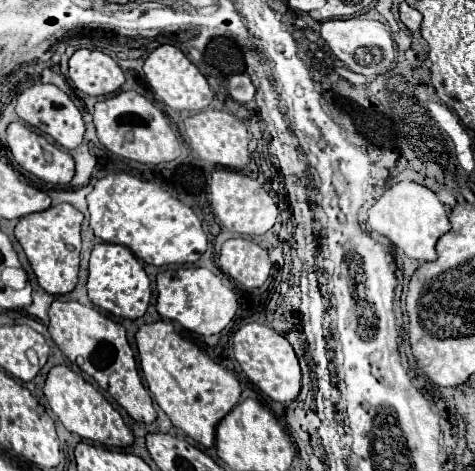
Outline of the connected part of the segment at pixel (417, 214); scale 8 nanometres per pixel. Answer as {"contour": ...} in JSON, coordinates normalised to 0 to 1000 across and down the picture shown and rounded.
{"contour":[[[846,382],[813,399],[808,412],[792,425],[792,433],[775,446],[775,480],[783,493],[821,505],[821,514],[855,544],[880,556],[897,556],[918,548],[914,522],[922,505],[947,488],[947,467],[935,433],[905,399],[863,382]]]}

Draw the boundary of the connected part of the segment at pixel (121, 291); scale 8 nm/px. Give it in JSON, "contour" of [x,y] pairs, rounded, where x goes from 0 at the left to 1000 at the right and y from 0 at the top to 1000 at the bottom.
{"contour":[[[211,514],[194,527],[189,573],[185,573],[185,633],[215,658],[253,675],[295,675],[303,671],[316,641],[316,590],[303,577],[286,544],[248,518]]]}

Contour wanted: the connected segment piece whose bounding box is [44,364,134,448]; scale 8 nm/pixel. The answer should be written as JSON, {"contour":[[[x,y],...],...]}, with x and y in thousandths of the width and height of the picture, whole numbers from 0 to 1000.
{"contour":[[[122,773],[101,790],[97,815],[93,815],[93,841],[97,841],[109,875],[139,904],[139,913],[147,913],[181,934],[211,938],[219,947],[240,947],[240,951],[261,951],[282,938],[274,909],[261,900],[257,883],[236,866],[236,858],[219,845],[219,837],[206,824],[198,824],[194,815],[185,815],[168,794],[152,790],[143,777]]]}

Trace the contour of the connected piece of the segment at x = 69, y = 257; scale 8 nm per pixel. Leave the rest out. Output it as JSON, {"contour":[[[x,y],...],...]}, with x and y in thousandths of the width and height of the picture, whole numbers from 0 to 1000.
{"contour":[[[118,433],[101,446],[42,463],[29,484],[29,501],[42,514],[51,539],[59,544],[59,556],[80,590],[80,603],[101,624],[143,624],[160,607],[168,561],[168,476],[168,446],[160,446],[147,433]]]}

